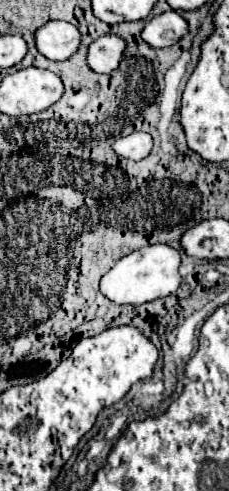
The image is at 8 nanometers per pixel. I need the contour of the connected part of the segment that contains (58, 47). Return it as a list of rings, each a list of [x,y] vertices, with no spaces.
[[[47,21],[35,31],[35,45],[39,53],[51,61],[69,59],[81,43],[77,27],[67,21]]]

